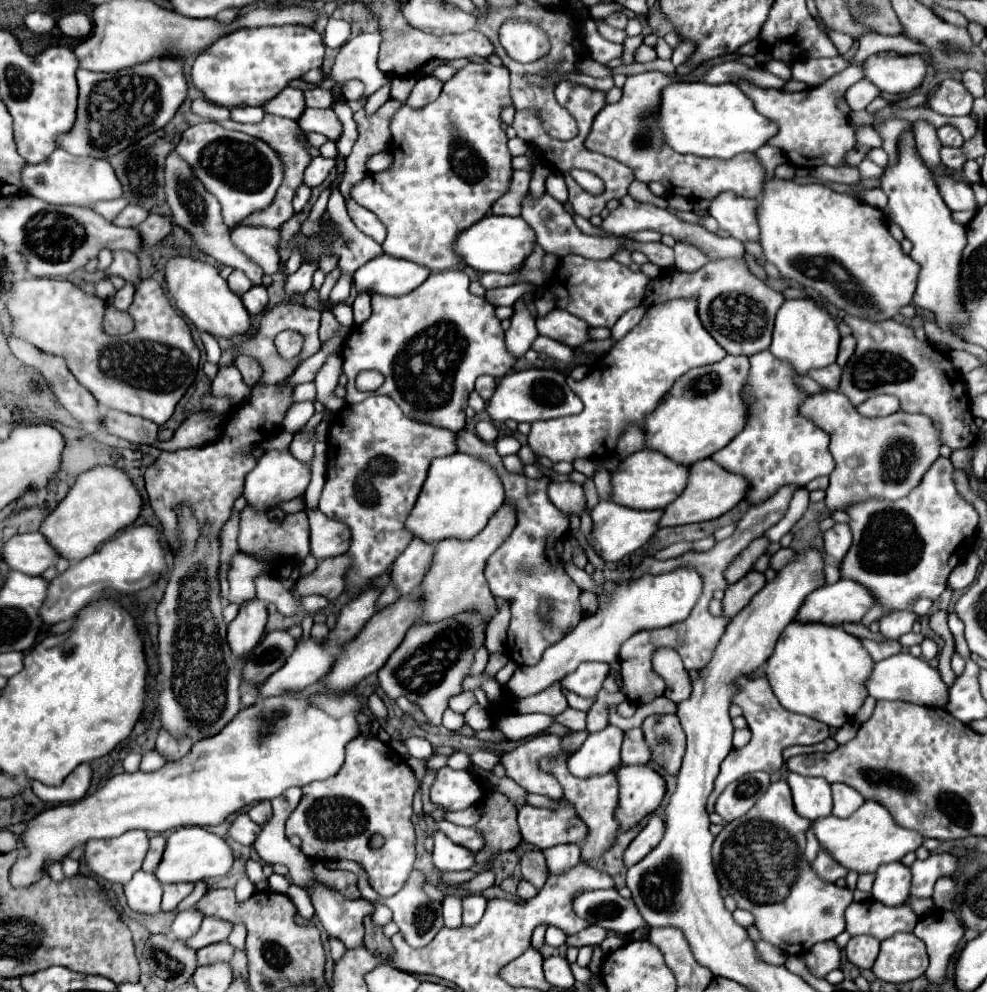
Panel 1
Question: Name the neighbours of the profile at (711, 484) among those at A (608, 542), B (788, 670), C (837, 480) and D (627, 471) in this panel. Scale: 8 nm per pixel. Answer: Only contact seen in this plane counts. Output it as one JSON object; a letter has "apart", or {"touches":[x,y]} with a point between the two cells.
{"A":{"touches":[660,518]},"B":"apart","C":"apart","D":{"touches":[681,490]}}

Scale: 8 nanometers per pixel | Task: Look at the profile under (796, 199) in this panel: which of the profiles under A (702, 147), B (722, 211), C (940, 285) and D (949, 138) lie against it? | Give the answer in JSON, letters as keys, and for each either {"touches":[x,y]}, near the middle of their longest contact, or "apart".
{"A":"apart","B":{"touches":[757,220]},"C":{"touches":[917,275]},"D":"apart"}

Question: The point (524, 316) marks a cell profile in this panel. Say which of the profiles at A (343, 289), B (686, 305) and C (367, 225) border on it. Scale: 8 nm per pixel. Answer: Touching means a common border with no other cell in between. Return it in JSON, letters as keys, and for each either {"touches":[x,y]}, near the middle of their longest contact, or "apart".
{"A":"apart","B":"apart","C":"apart"}

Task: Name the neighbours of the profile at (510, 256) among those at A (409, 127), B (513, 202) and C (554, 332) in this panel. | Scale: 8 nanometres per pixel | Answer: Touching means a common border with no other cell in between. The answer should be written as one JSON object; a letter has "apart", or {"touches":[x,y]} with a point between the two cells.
{"A":{"touches":[457,236]},"B":{"touches":[506,215]},"C":"apart"}

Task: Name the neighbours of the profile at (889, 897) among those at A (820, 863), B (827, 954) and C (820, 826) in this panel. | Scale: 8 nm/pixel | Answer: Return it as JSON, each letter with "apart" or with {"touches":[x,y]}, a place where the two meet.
{"A":"apart","B":"apart","C":{"touches":[886,863]}}

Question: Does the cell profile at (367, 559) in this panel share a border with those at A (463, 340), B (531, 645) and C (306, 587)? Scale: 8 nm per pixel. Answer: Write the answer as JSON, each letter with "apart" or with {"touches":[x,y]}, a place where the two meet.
{"A":{"touches":[417,420]},"B":{"touches":[456,442]},"C":{"touches":[346,570]}}

